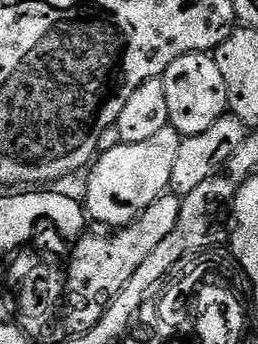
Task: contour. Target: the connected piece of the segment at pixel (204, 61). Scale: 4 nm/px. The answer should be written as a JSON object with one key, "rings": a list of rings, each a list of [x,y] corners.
{"rings":[[[210,53],[180,55],[180,59],[168,67],[160,80],[164,87],[164,99],[168,99],[169,125],[181,137],[201,135],[228,112],[228,87]]]}

